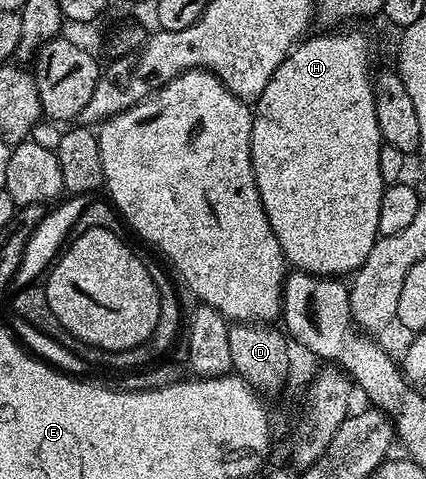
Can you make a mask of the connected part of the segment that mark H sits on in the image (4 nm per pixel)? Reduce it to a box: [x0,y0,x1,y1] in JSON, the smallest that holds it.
[250,28,384,275]

